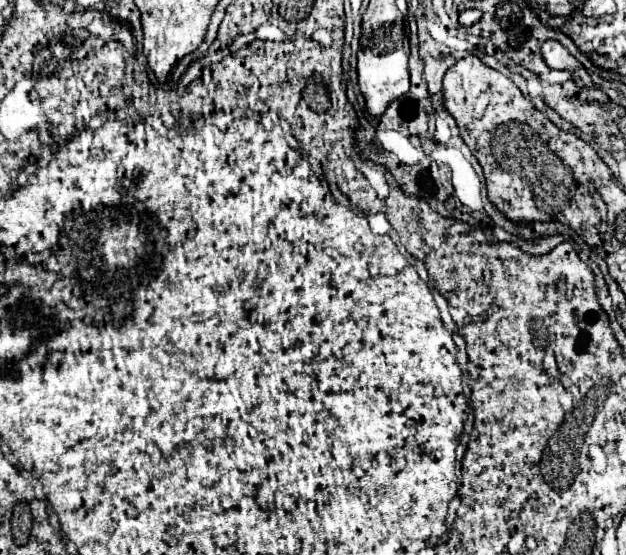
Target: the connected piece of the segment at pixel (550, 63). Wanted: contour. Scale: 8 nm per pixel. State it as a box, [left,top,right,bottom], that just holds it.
[540,40,578,72]

